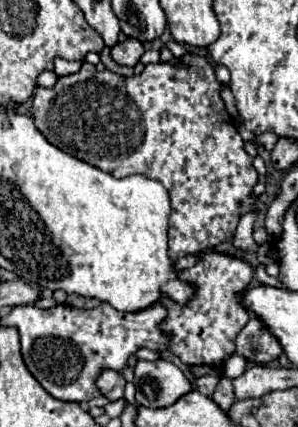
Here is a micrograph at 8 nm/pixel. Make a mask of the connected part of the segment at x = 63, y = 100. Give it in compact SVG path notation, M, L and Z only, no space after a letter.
M185 53L183 57L177 59L177 63L151 63L151 65L145 65L145 69L139 73L139 75L133 75L133 77L121 77L117 73L111 73L111 71L97 71L95 65L83 61L81 63L81 69L77 73L71 73L71 75L65 75L65 77L59 77L57 83L51 87L51 89L45 89L45 87L37 87L35 93L33 93L33 119L35 119L35 127L39 129L39 133L55 147L59 147L61 151L105 171L105 173L111 173L113 177L129 177L129 175L145 175L149 179L157 179L165 185L165 189L169 191L169 197L171 197L171 219L169 219L169 255L173 259L181 259L185 255L191 255L191 253L199 253L199 251L211 251L215 249L221 241L225 239L231 239L235 235L235 229L237 229L237 223L239 223L239 217L245 213L245 211L251 211L255 207L255 199L251 197L251 191L253 191L253 185L257 183L257 171L253 167L253 157L243 149L245 141L241 139L241 135L237 133L227 109L225 109L225 103L221 99L221 89L225 85L219 83L215 79L215 71L213 71L213 65L201 57L201 55L195 55L195 53Z

